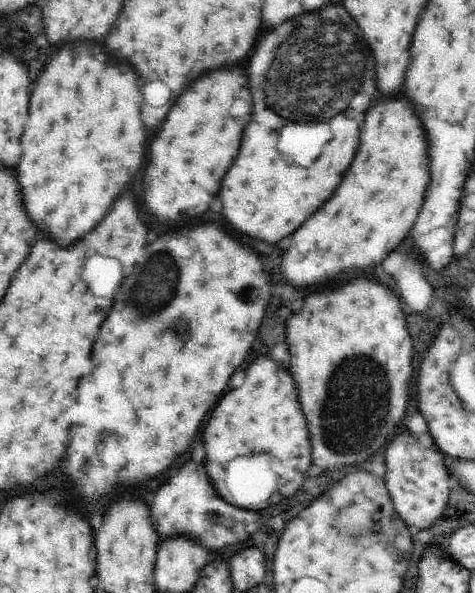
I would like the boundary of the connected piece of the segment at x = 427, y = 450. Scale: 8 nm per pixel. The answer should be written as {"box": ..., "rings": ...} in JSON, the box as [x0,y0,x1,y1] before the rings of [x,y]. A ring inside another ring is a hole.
{"box":[384,430,454,528],"rings":[[[403,430],[391,440],[389,448],[384,452],[386,473],[384,481],[390,492],[397,514],[407,523],[407,526],[429,528],[437,518],[441,518],[447,508],[449,490],[454,485],[453,476],[448,471],[448,457],[441,452],[429,433],[413,436],[413,433]]]}

